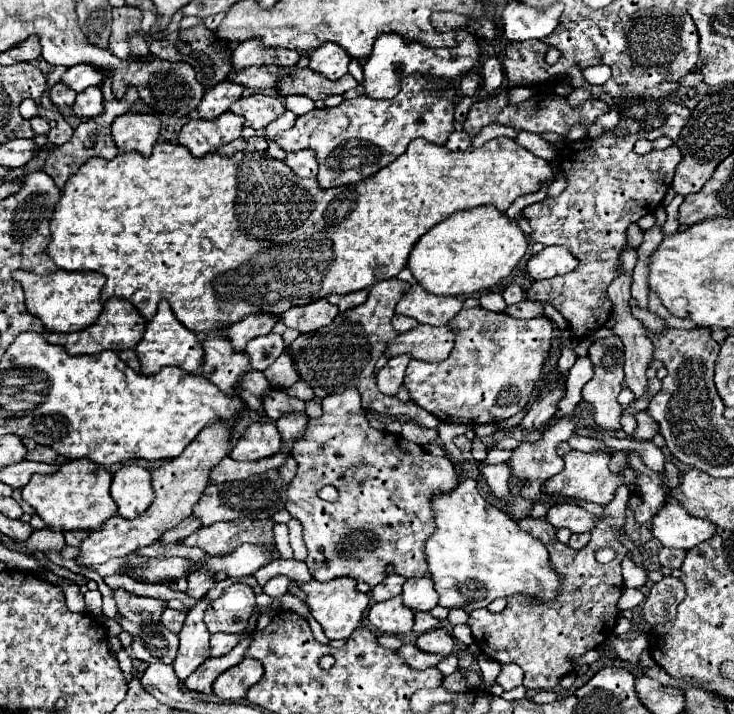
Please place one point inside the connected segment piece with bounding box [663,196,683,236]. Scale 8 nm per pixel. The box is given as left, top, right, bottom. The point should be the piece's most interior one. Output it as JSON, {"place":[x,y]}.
{"place":[670,227]}

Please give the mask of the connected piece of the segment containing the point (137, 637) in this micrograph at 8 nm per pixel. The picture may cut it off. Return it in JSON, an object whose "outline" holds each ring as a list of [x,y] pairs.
{"outline":[[[115,590],[115,602],[117,602],[119,614],[121,614],[121,620],[119,620],[121,628],[127,630],[129,634],[133,634],[133,646],[131,646],[133,656],[147,664],[157,662],[157,660],[163,664],[173,664],[173,660],[177,656],[177,648],[179,648],[179,638],[177,638],[177,634],[169,632],[159,622],[165,602],[153,600],[153,598],[139,598],[125,590]]]}

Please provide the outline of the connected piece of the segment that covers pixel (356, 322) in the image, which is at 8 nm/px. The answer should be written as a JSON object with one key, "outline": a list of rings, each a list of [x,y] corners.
{"outline":[[[389,278],[389,280],[377,282],[373,288],[369,288],[369,296],[361,306],[337,314],[337,318],[329,326],[325,326],[317,332],[301,334],[291,344],[289,350],[291,350],[291,356],[299,370],[299,376],[301,376],[301,380],[311,382],[311,388],[315,390],[315,396],[319,400],[323,400],[325,396],[331,396],[331,394],[341,394],[347,388],[357,388],[361,394],[363,408],[369,412],[379,412],[379,414],[387,414],[387,416],[409,416],[413,422],[417,422],[423,428],[439,426],[439,420],[433,414],[429,414],[427,410],[423,410],[421,406],[417,406],[415,402],[403,404],[395,396],[383,396],[379,392],[379,388],[375,384],[375,376],[373,376],[373,368],[375,368],[377,360],[381,358],[381,354],[385,352],[385,344],[389,342],[389,338],[397,336],[395,328],[391,326],[391,318],[395,316],[397,302],[409,288],[411,288],[411,284],[403,282],[399,278]]]}

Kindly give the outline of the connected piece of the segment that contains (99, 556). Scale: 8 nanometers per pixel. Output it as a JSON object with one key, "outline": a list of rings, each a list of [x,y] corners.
{"outline":[[[215,422],[207,428],[203,428],[199,432],[199,436],[183,450],[183,454],[179,458],[167,460],[163,466],[159,466],[157,470],[151,472],[151,486],[153,486],[153,502],[151,506],[143,512],[143,516],[137,516],[133,520],[123,520],[119,516],[109,518],[101,528],[89,532],[89,536],[81,542],[79,546],[79,556],[75,558],[75,562],[79,566],[97,566],[107,562],[109,558],[121,558],[127,556],[131,552],[135,552],[137,548],[149,546],[155,540],[161,538],[163,532],[175,528],[181,520],[185,520],[191,512],[193,506],[197,504],[201,492],[207,488],[209,484],[209,474],[213,470],[215,464],[219,464],[227,452],[229,452],[229,444],[231,444],[231,428]]]}

